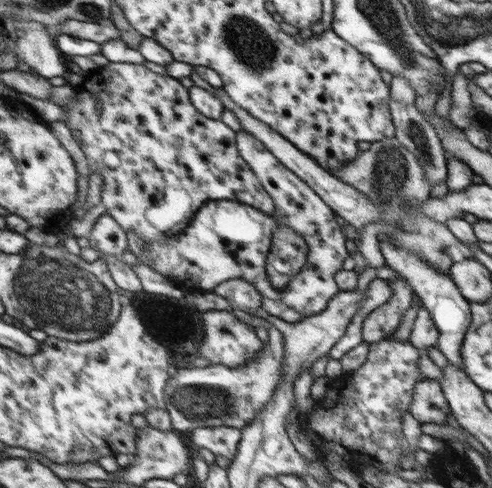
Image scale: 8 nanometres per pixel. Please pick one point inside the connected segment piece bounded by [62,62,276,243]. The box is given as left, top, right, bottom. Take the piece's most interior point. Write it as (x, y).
(162, 159)

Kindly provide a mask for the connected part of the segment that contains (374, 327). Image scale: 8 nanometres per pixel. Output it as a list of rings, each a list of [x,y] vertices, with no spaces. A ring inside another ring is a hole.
[[[396,273],[396,276],[396,279],[388,281],[392,296],[386,306],[375,308],[363,320],[361,331],[364,343],[375,343],[392,336],[411,308],[413,286],[400,273]]]

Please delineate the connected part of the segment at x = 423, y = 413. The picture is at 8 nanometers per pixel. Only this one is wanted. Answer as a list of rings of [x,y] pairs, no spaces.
[[[424,379],[416,384],[409,412],[422,425],[428,422],[446,425],[451,408],[441,384],[434,379]]]

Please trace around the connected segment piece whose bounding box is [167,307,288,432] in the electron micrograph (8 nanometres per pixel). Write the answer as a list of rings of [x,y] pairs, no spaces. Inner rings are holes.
[[[234,307],[232,313],[254,327],[268,328],[271,341],[265,344],[260,357],[242,368],[220,364],[212,364],[204,368],[187,366],[180,368],[167,386],[168,408],[173,416],[175,428],[179,432],[193,432],[197,428],[206,426],[231,426],[245,429],[267,409],[266,405],[275,399],[284,373],[287,373],[283,367],[284,359],[288,356],[284,333],[266,319],[252,316],[247,311]]]

